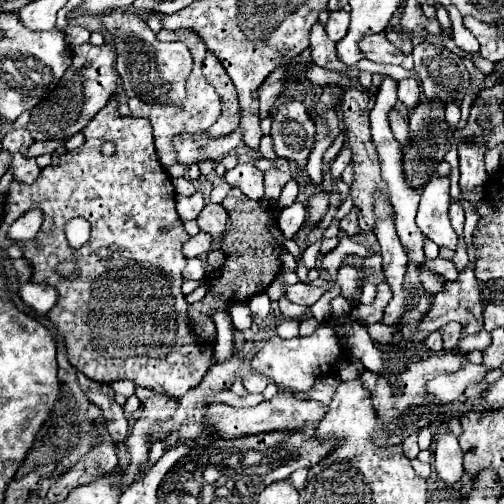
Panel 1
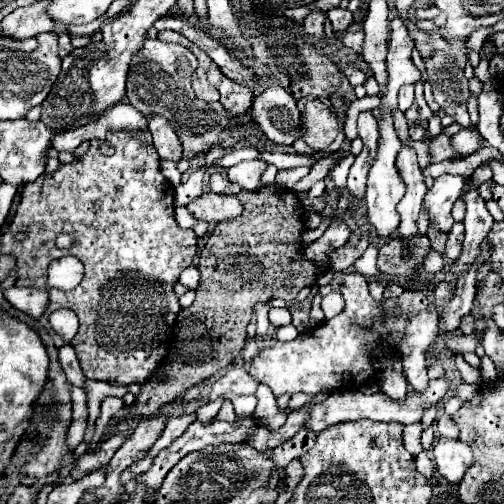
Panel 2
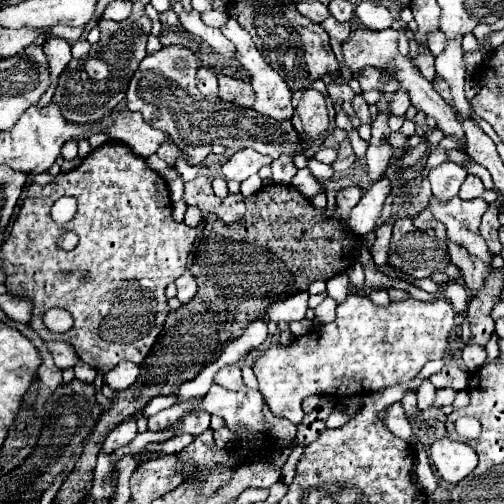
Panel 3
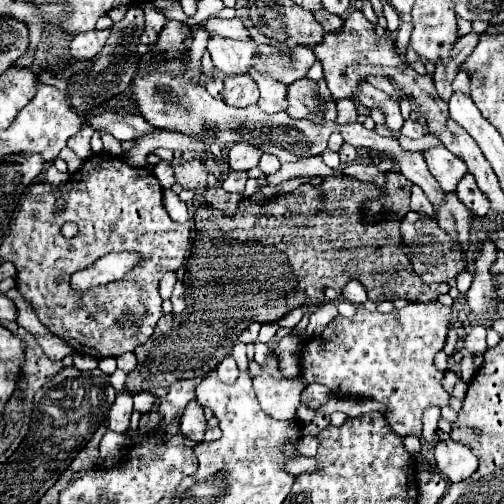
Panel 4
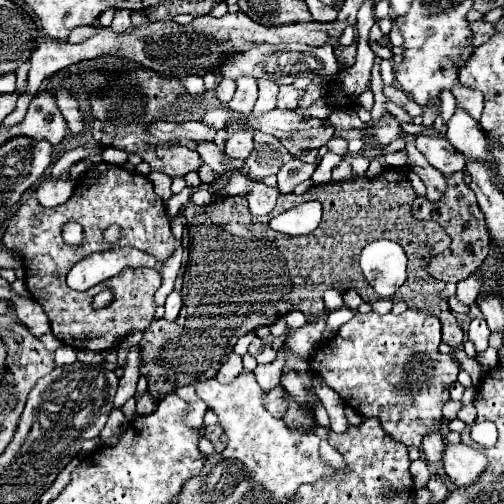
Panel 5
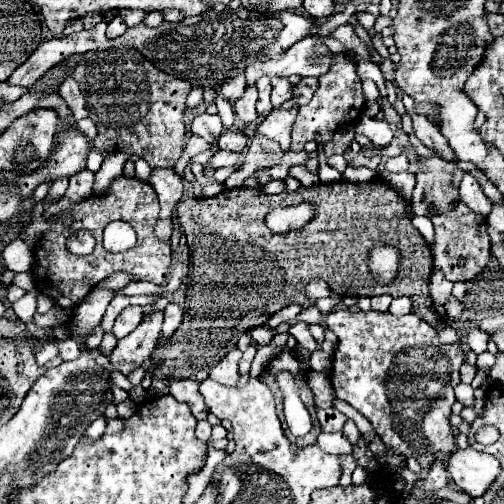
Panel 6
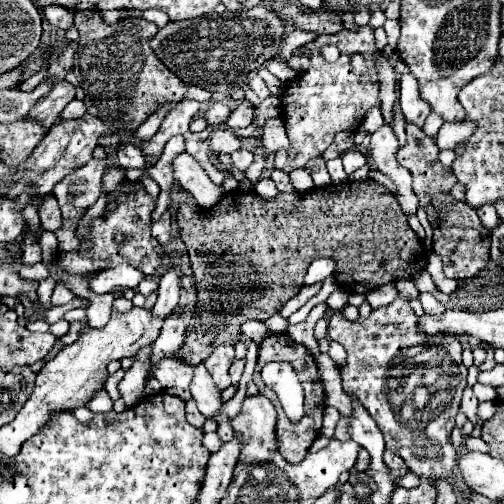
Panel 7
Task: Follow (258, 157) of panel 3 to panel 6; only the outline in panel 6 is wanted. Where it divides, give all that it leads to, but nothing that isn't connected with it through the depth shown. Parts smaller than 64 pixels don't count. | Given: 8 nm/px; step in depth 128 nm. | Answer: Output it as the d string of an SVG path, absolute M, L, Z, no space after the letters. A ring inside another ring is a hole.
M226 130L218 138L218 148L232 150L232 152L242 152L244 146L246 146L246 142L248 142L248 138L242 132L238 132L238 130Z

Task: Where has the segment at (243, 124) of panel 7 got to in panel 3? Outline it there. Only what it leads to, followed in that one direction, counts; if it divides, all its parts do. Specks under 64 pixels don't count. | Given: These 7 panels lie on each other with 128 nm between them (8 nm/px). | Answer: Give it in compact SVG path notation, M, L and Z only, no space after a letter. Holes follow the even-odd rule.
M218 74L218 86L220 86L218 96L222 100L226 100L226 102L250 108L254 104L254 100L256 100L256 94L252 92L252 86L248 82L244 82L244 80L230 78L226 74Z

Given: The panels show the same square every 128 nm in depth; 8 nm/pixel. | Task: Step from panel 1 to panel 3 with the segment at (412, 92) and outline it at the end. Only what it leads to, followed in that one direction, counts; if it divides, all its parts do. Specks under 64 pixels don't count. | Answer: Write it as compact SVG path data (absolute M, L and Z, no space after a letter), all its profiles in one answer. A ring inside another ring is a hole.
M400 88L400 90L396 90L396 92L392 94L392 104L390 104L388 108L392 108L392 114L394 114L394 116L404 116L406 110L408 110L408 106L410 106L410 98L408 98L408 94L404 92L404 88Z

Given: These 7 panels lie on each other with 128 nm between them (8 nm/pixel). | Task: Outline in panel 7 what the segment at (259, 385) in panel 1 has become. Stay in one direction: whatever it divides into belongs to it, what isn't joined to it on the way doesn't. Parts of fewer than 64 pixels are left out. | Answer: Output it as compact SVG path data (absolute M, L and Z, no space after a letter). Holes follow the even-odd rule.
M218 346L208 358L206 358L206 368L212 374L216 386L220 390L224 390L230 386L230 378L228 378L228 368L232 364L234 358L234 346Z

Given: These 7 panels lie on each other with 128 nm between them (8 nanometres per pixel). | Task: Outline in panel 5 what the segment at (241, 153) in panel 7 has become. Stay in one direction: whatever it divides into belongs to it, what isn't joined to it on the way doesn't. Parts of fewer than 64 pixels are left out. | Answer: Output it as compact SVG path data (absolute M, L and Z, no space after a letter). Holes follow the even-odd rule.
M200 142L198 144L198 154L200 154L202 162L208 164L216 176L228 174L230 170L242 168L242 164L244 164L242 160L236 160L236 158L226 156L216 144L210 144L210 142ZM185 186L180 194L173 195L165 203L166 213L168 214L168 217L170 219L176 217L180 213L181 208L188 204L188 201L190 201L193 191L193 189Z

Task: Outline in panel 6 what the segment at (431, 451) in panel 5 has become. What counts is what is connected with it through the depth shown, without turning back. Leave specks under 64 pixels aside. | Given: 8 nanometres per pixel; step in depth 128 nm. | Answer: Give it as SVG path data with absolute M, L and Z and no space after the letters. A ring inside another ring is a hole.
M436 460L430 470L424 472L424 478L416 482L418 488L422 490L440 490L444 486L448 486L448 472L444 468L444 464L440 460Z

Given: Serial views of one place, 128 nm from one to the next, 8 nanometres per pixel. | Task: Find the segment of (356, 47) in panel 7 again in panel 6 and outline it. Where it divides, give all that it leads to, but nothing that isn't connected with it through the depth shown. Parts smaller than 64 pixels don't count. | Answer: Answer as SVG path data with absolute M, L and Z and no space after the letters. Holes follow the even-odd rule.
M332 54L332 68L318 80L320 84L314 92L314 98L306 106L298 108L298 116L292 128L292 144L290 144L290 150L294 152L304 150L306 142L328 144L340 124L352 124L362 114L366 102L362 92L362 80L356 72L356 62L348 54Z

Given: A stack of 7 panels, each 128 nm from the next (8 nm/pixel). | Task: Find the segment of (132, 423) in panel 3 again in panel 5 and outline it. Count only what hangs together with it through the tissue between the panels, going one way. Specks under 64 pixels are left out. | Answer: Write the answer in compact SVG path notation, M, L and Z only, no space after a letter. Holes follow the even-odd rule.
M134 344L128 350L124 374L120 378L120 386L118 386L118 392L116 392L116 398L114 398L114 408L120 408L128 398L134 396L138 378L140 378L140 346Z

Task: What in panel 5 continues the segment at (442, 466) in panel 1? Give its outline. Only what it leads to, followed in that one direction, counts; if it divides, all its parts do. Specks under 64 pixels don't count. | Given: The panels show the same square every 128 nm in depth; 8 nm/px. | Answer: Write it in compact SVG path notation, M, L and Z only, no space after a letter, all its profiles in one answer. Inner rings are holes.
M448 444L442 464L456 486L472 486L488 466L488 458L466 444Z

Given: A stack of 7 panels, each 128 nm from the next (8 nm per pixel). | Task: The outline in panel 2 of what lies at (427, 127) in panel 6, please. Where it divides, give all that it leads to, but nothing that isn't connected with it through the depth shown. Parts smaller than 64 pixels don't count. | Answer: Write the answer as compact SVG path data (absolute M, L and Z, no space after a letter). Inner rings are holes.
M442 174L434 180L434 186L426 192L426 206L430 210L430 218L436 222L436 228L442 232L450 232L454 220L450 216L450 210L460 196L462 188L466 184L464 176L456 174Z

